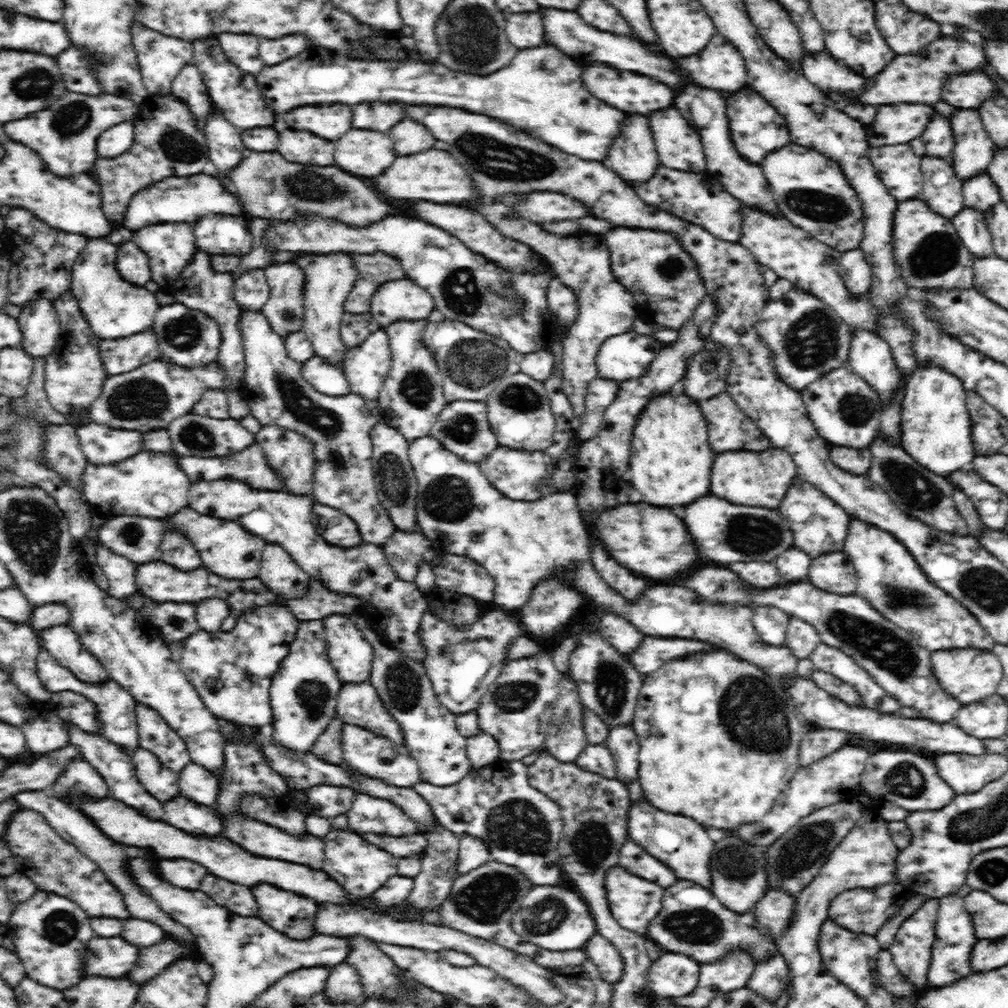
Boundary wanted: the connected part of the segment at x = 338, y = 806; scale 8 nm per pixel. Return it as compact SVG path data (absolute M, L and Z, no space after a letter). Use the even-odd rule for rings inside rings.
M322 784L308 788L307 800L314 808L318 806L318 816L334 818L348 812L354 796L356 792L352 788Z

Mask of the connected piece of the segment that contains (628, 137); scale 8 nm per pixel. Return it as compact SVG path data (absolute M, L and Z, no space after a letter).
M632 114L632 128L612 144L612 156L606 158L607 166L618 172L626 182L646 182L658 168L658 154L646 116Z

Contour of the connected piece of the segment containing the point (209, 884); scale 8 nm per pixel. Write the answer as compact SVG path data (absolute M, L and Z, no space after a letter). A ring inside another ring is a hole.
M206 876L200 884L202 892L206 892L216 904L228 908L230 912L236 912L240 916L258 916L258 906L250 888L228 884L228 880L220 880L218 876Z

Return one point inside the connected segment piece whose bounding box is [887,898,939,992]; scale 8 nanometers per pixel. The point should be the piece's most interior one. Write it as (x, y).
(911, 951)

